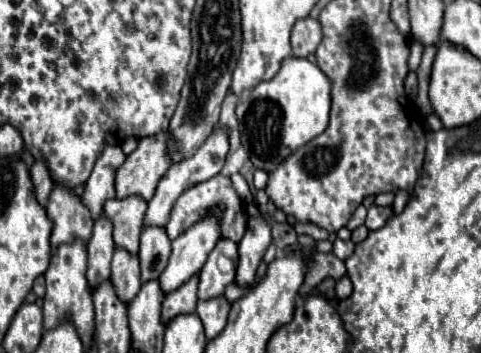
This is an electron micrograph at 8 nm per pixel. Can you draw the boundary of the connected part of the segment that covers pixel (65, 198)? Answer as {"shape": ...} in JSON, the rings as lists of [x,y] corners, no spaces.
{"shape":[[[57,184],[57,188],[51,192],[47,216],[53,222],[51,248],[71,244],[75,240],[81,240],[83,244],[89,242],[93,230],[91,214],[83,202],[79,202],[79,196],[75,196],[67,186]]]}

